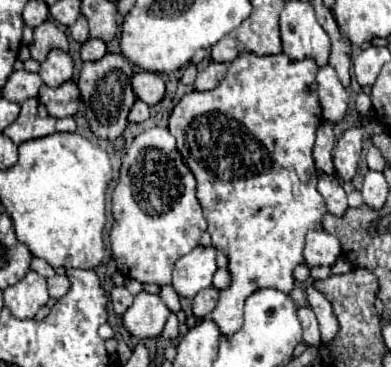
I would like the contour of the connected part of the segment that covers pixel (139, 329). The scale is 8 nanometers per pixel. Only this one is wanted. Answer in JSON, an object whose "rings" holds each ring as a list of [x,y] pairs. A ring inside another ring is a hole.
{"rings":[[[140,292],[134,298],[134,304],[124,314],[124,326],[132,336],[138,338],[152,338],[160,336],[166,320],[170,316],[168,306],[164,300],[150,292]]]}

